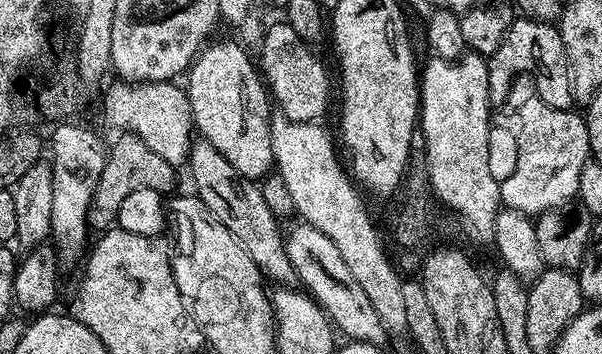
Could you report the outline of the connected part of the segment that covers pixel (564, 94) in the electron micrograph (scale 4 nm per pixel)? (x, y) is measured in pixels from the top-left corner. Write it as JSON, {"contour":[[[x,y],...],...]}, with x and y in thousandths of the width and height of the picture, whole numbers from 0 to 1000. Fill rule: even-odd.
{"contour":[[[872,48],[855,51],[847,68],[831,138],[824,138],[824,150],[811,167],[811,274],[816,294],[827,297],[837,288],[847,268],[847,243],[852,240],[854,220],[870,209],[872,201],[887,201],[892,277],[939,314],[955,299],[947,237],[947,186],[937,150],[937,116],[922,68],[899,65]]]}

